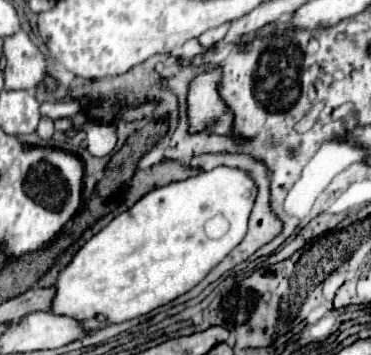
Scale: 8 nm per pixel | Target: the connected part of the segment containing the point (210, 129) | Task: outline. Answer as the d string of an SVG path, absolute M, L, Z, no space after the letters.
M214 68L208 72L200 72L196 74L190 82L188 82L188 96L186 96L186 112L188 112L188 132L190 134L198 134L198 132L208 132L208 134L216 134L216 136L232 136L234 140L240 140L238 136L234 136L232 128L234 128L234 112L230 110L230 106L220 98L220 78L222 78L222 70Z

